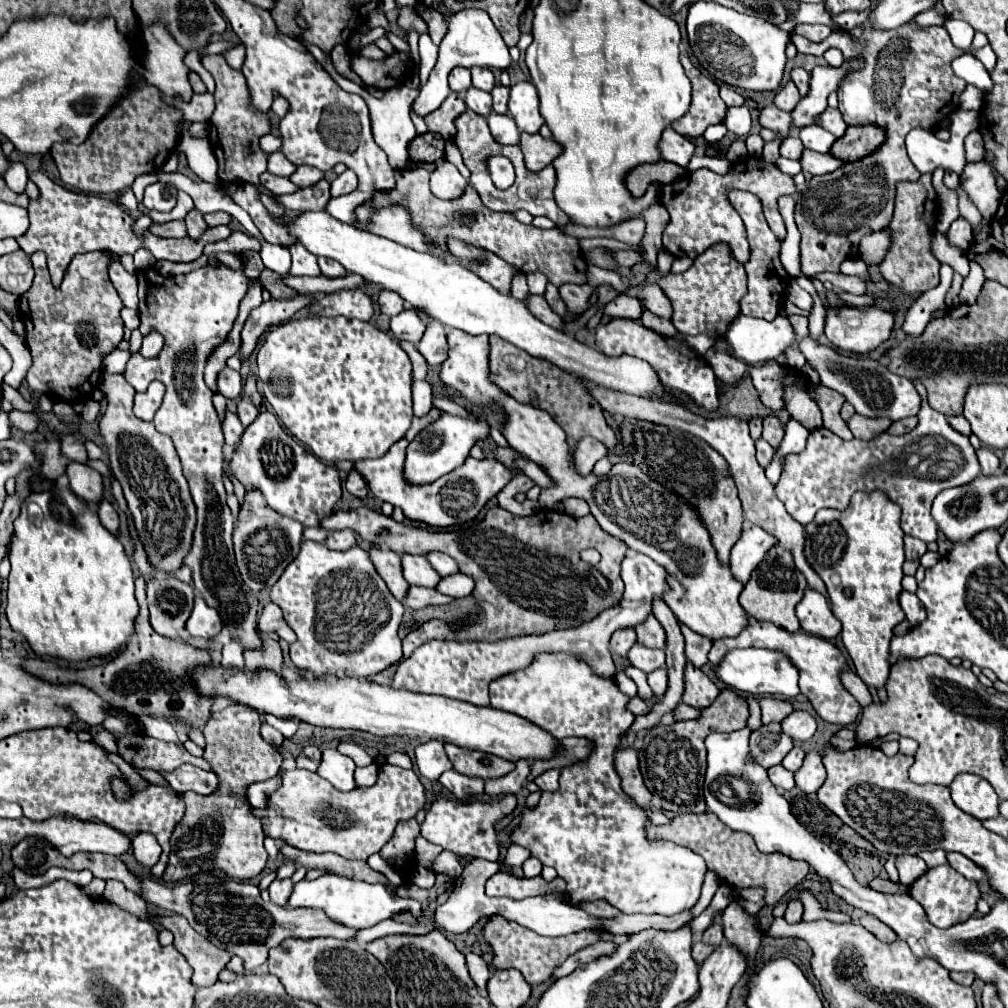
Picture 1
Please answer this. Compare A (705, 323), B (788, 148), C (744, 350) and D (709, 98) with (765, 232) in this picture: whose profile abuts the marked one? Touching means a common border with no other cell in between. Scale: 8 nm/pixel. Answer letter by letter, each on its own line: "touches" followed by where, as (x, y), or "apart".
A: touches (747, 287)
B: apart
C: touches (759, 317)
D: apart

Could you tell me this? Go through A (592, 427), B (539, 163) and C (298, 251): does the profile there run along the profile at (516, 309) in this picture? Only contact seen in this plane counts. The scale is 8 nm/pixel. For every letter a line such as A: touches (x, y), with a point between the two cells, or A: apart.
A: touches (535, 356)
B: apart
C: touches (307, 248)

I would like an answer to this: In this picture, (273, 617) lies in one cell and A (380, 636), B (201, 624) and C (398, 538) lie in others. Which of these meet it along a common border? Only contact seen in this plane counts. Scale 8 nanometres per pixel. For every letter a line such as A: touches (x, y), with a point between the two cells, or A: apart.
A: touches (286, 621)
B: apart
C: apart

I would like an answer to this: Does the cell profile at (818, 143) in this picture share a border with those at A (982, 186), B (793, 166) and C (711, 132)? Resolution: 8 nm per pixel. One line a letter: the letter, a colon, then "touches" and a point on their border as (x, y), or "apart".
A: apart
B: apart
C: apart

